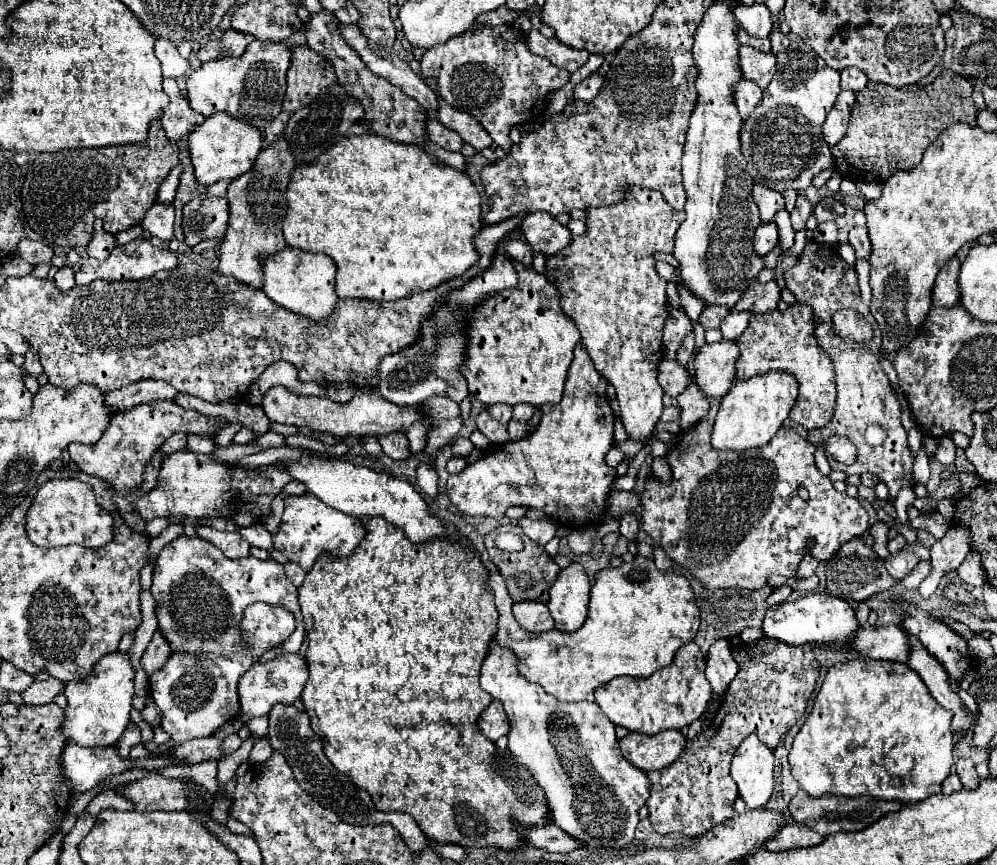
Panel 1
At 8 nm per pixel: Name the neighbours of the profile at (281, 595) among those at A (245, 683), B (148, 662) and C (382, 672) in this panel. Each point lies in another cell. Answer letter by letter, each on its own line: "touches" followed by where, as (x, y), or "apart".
A: touches (290, 652)
B: touches (167, 639)
C: touches (301, 612)

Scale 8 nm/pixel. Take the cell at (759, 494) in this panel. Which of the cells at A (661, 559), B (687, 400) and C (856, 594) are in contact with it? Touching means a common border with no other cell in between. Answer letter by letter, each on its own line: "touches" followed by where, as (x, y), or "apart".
A: touches (666, 553)
B: touches (693, 424)
C: touches (843, 545)

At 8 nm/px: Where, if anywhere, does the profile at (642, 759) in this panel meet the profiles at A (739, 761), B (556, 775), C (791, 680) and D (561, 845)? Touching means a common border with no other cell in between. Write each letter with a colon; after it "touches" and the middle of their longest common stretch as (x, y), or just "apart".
A: apart
B: touches (628, 760)
C: touches (672, 763)
D: apart

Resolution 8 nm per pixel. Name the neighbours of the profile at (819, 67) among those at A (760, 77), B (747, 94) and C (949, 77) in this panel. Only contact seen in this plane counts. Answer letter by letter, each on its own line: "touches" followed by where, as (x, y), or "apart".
A: touches (772, 75)
B: touches (755, 106)
C: touches (832, 156)

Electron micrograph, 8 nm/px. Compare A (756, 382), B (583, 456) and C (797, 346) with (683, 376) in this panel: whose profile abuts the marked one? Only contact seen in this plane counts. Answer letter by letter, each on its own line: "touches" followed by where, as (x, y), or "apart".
A: apart
B: apart
C: apart

